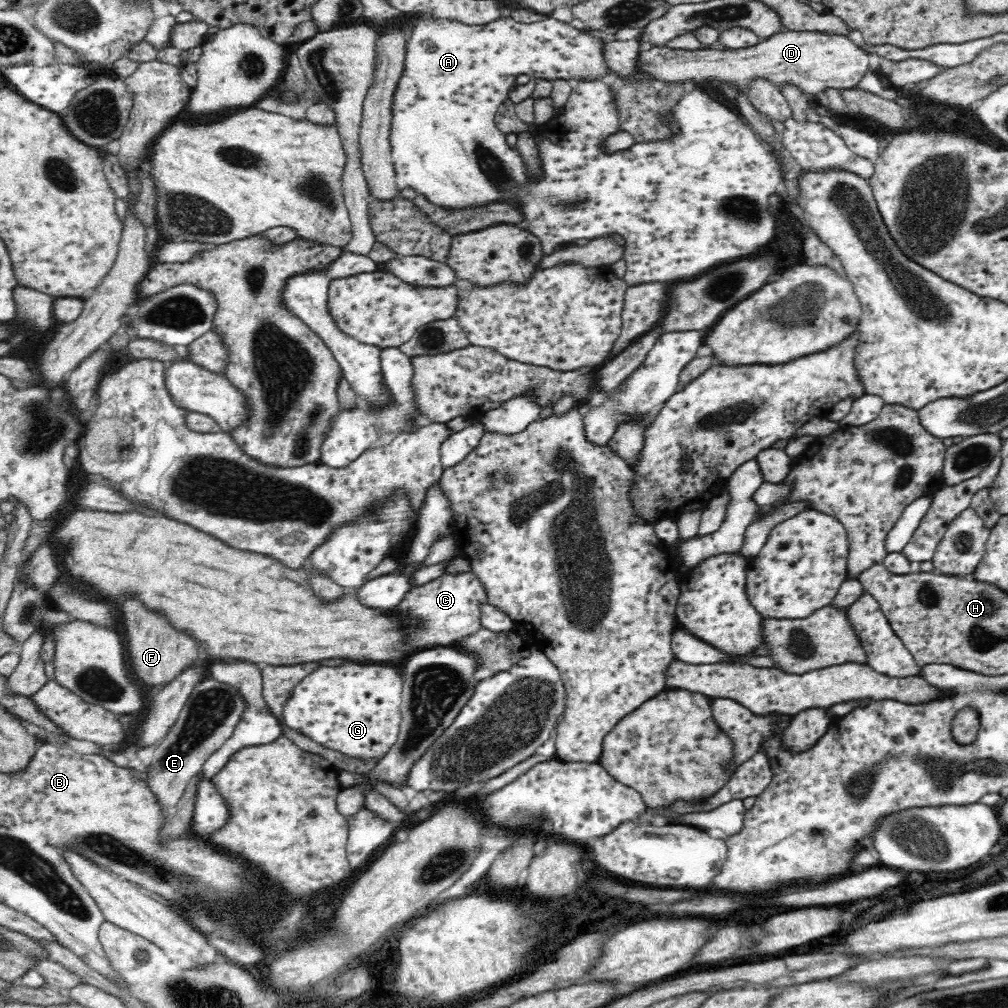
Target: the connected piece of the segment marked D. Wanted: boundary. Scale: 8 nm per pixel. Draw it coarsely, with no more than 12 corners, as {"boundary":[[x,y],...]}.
{"boundary":[[788,30],[744,49],[640,52],[664,82],[753,76],[813,97],[855,87],[870,53],[848,35]]}

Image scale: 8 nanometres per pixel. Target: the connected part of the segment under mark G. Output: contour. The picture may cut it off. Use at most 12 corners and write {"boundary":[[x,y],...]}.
{"boundary":[[389,663],[319,664],[284,723],[346,758],[378,762],[399,736]]}

